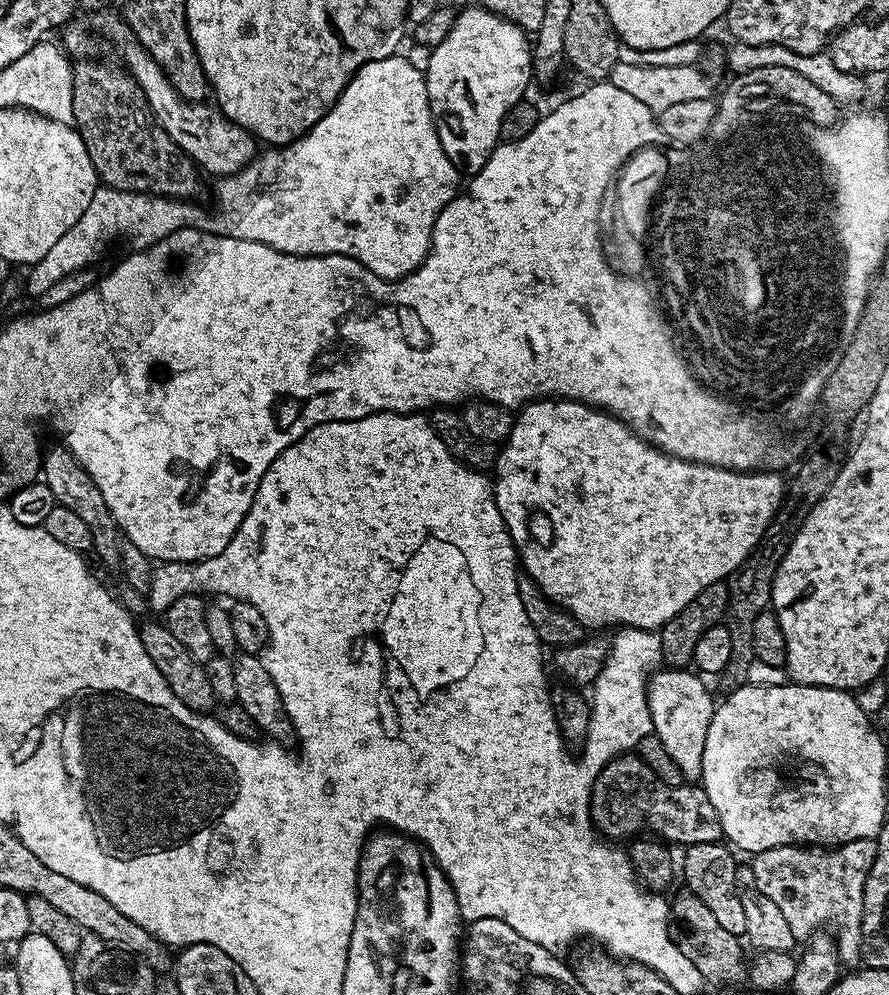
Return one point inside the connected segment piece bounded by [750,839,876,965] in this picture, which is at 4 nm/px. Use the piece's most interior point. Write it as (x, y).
(813, 886)

